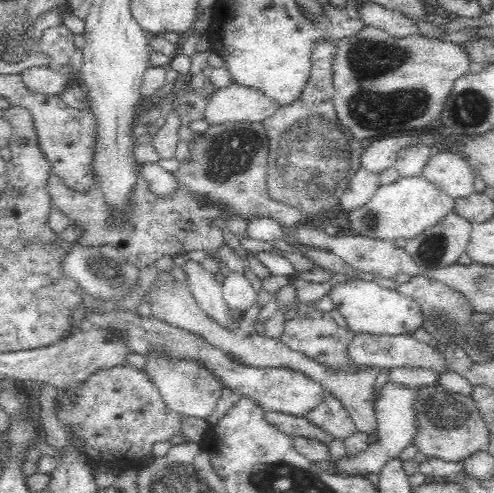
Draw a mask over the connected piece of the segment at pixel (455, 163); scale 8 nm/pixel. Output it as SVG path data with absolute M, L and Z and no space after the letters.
M452 151L433 152L420 175L454 199L464 198L475 191L475 176L468 163Z

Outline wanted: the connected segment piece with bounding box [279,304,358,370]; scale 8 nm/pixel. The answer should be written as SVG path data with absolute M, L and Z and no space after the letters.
M298 304L295 317L285 320L283 333L279 337L288 348L301 352L320 364L344 368L344 370L356 370L358 368L355 361L351 360L350 351L347 348L354 338L354 332L336 324L328 312L314 310L310 304Z

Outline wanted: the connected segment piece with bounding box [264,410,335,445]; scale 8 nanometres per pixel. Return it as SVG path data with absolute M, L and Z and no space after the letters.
M266 411L265 420L268 420L277 430L291 435L292 437L302 436L308 439L318 440L320 443L329 445L335 440L330 434L322 431L318 426L310 423L304 416L284 415L276 411Z

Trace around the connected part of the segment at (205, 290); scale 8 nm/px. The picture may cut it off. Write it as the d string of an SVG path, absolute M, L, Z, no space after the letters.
M189 260L185 267L186 285L197 300L198 306L212 320L230 330L240 326L240 320L229 318L228 305L223 299L222 285L216 280L214 271Z

